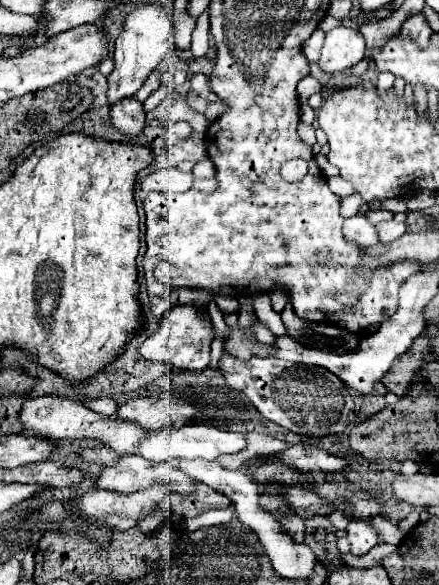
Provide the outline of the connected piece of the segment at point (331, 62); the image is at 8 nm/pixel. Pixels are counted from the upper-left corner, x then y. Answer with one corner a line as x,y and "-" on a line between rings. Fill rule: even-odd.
337,26
327,32
319,66
327,74
355,66
365,56
365,38
355,28

